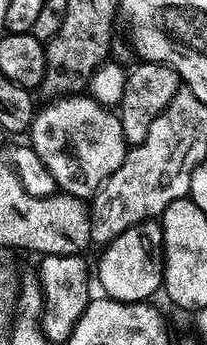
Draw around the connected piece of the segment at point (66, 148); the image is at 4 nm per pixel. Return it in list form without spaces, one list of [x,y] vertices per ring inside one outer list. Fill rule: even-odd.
[[[90,95],[61,97],[40,108],[31,121],[29,143],[49,167],[56,186],[70,197],[94,198],[121,167],[129,148],[121,131],[118,112],[97,103]]]

